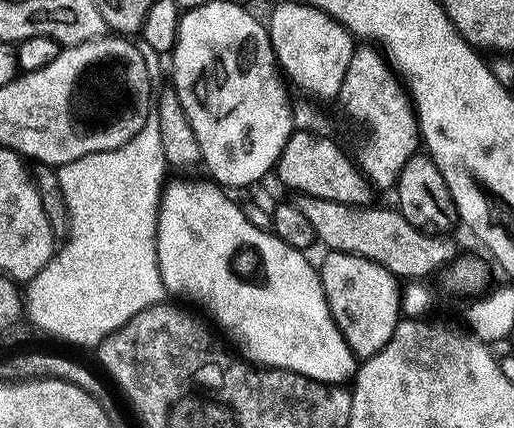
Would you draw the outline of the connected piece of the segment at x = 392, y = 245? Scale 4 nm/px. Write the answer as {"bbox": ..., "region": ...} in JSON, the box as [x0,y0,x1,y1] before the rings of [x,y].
{"bbox":[297,196,460,282],"region":[[[299,196],[297,200],[310,231],[319,235],[321,243],[331,252],[344,252],[361,258],[369,258],[369,262],[377,262],[385,266],[385,270],[392,272],[395,277],[407,282],[419,282],[423,276],[431,276],[434,272],[442,273],[448,266],[460,259],[459,248],[447,236],[430,236],[422,232],[415,224],[406,220],[402,211],[390,212],[387,208],[375,208],[376,206],[356,206],[353,204],[334,204],[332,200],[318,200],[312,196]]]}

